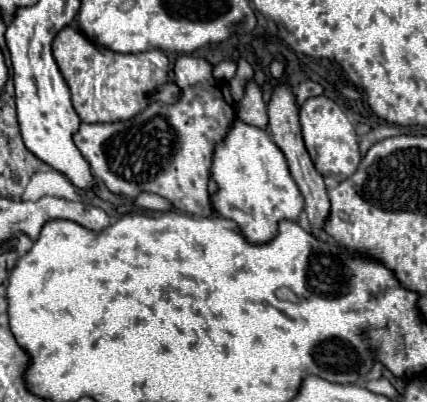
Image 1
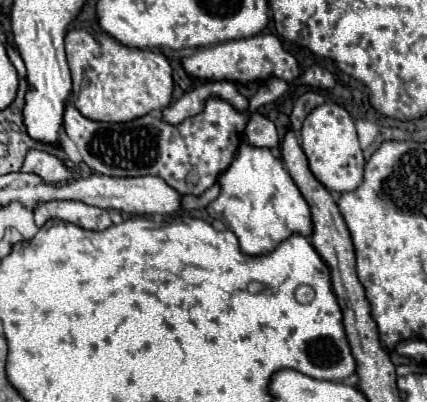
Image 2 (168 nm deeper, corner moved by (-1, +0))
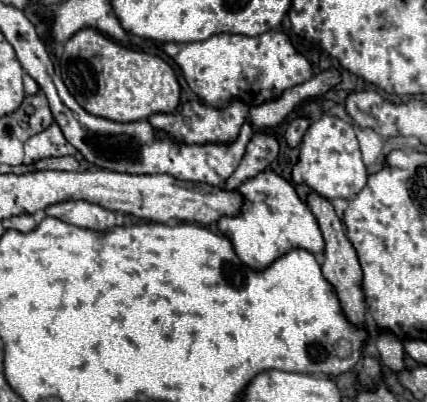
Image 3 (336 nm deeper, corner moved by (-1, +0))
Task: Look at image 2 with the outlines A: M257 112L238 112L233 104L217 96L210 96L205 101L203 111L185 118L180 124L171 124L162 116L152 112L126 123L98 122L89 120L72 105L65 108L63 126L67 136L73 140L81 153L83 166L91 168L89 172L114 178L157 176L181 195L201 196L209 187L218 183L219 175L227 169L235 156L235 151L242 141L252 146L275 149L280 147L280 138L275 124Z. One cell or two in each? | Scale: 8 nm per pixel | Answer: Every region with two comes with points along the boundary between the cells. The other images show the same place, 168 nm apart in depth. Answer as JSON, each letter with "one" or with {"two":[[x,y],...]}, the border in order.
{"A":{"two":[[247,112],[247,121],[242,131],[244,140]]}}

